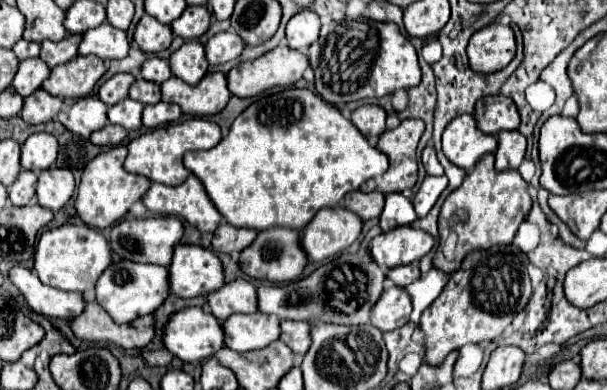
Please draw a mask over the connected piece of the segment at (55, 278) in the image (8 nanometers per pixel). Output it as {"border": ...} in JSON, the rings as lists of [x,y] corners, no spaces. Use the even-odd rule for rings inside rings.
{"border":[[[66,224],[44,232],[40,236],[34,254],[34,270],[38,278],[44,284],[50,284],[58,290],[90,292],[96,280],[110,264],[112,264],[112,248],[108,240],[96,228],[90,228],[86,224]]]}

